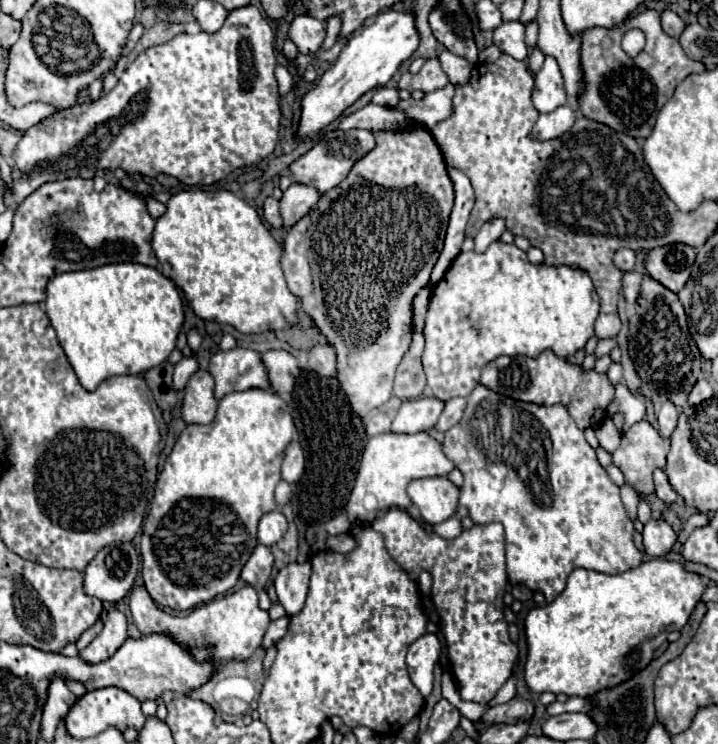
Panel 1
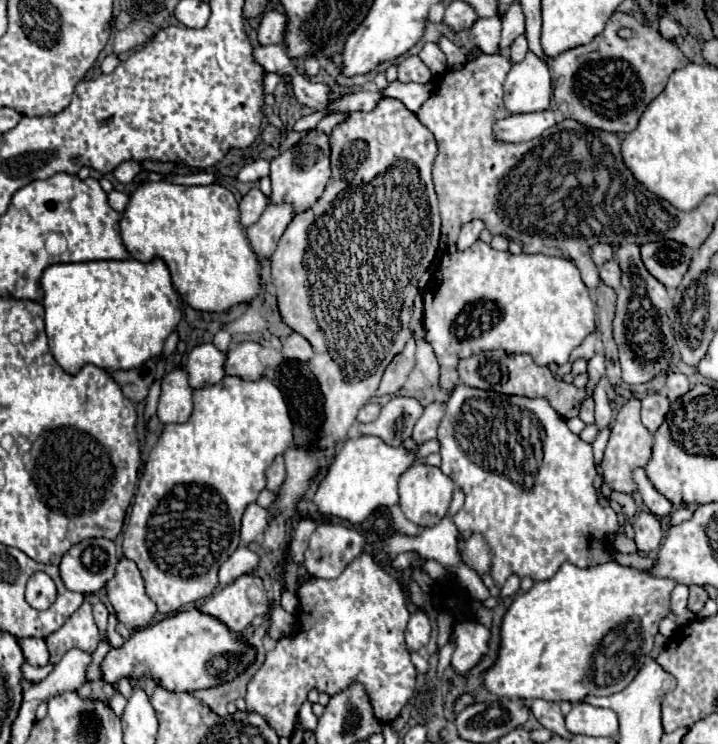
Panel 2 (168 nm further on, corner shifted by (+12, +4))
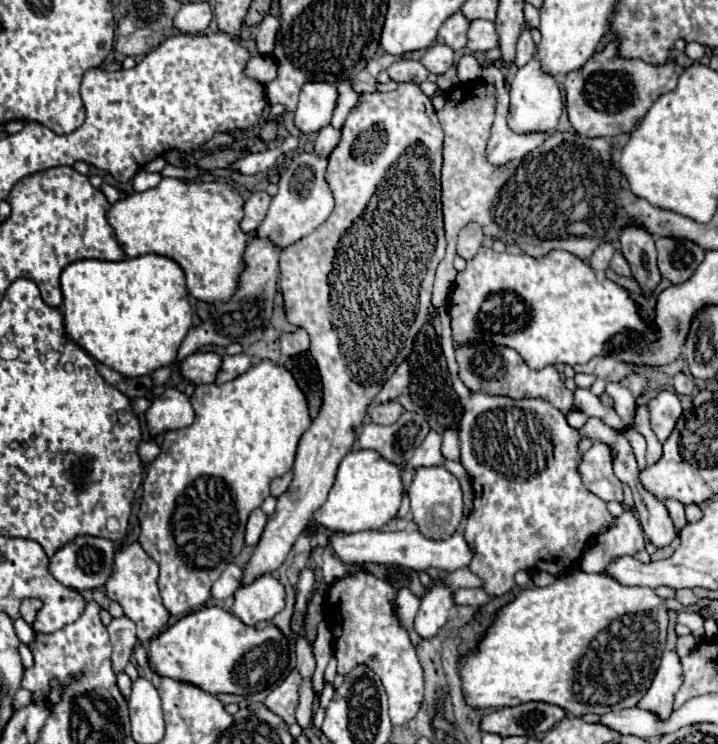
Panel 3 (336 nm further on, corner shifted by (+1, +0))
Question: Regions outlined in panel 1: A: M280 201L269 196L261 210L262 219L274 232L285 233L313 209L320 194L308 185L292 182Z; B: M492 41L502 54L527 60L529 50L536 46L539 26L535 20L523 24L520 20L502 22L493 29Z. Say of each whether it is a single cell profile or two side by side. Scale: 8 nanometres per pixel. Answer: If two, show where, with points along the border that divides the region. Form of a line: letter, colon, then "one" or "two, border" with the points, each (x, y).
A: two, border (279, 201), (278, 212), (281, 226), (278, 231)
B: two, border (525, 24), (524, 44), (529, 49)

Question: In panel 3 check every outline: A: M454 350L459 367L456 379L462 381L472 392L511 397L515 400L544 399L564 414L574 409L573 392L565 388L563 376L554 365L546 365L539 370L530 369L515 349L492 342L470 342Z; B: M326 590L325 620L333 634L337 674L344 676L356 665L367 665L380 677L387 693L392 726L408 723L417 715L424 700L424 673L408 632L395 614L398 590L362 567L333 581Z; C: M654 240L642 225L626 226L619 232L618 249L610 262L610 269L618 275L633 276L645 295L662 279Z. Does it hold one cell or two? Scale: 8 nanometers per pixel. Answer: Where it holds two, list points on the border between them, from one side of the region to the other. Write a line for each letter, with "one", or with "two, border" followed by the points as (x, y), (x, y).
A: one
B: one
C: two, border (619, 248), (629, 265), (632, 275)

